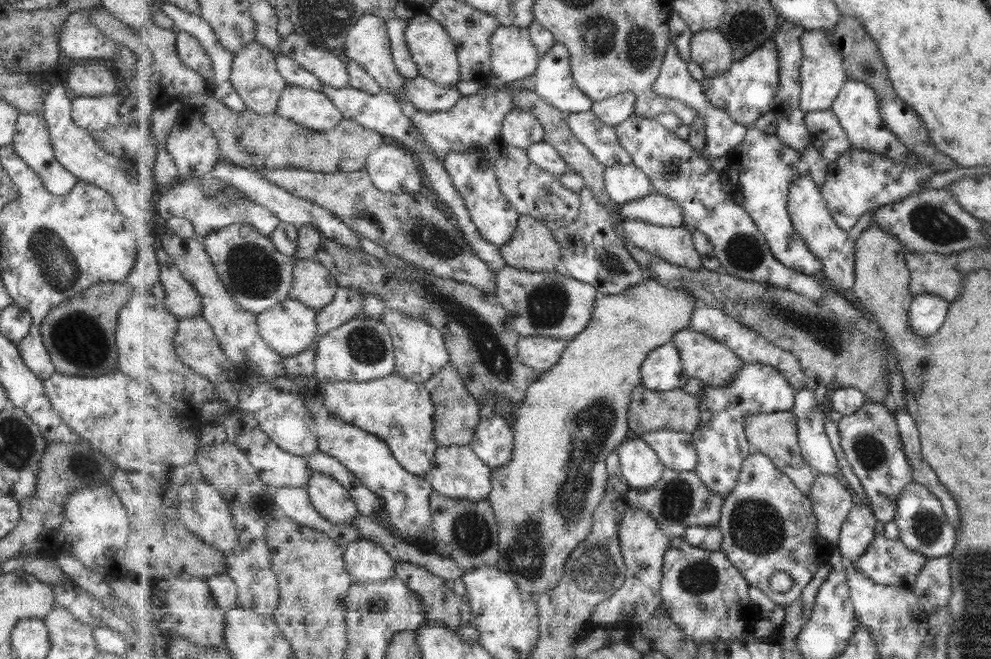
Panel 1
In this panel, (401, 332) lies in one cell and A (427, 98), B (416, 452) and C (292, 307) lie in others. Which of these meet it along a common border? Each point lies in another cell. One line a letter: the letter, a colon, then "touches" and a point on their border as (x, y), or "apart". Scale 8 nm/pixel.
A: apart
B: touches (408, 379)
C: apart

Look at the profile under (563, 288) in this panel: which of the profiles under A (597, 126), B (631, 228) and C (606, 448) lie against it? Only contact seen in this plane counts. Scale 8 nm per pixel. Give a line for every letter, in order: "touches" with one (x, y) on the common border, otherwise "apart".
A: apart
B: apart
C: touches (588, 321)

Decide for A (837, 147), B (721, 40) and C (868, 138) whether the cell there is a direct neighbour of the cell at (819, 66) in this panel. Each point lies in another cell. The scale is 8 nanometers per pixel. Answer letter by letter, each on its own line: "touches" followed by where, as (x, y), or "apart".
A: touches (818, 109)
B: apart
C: touches (839, 93)

